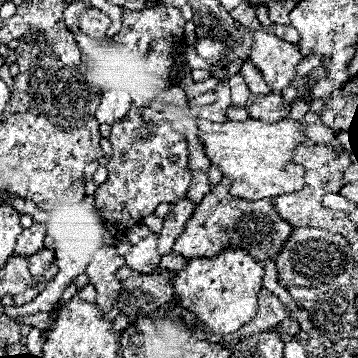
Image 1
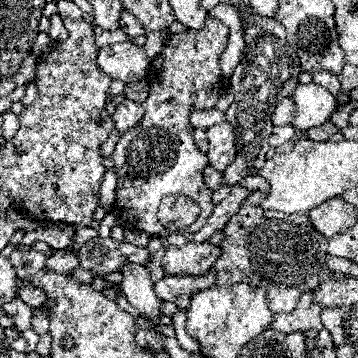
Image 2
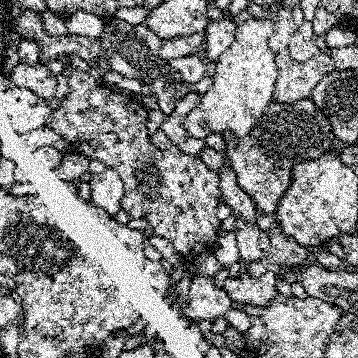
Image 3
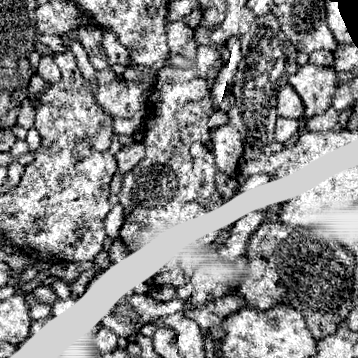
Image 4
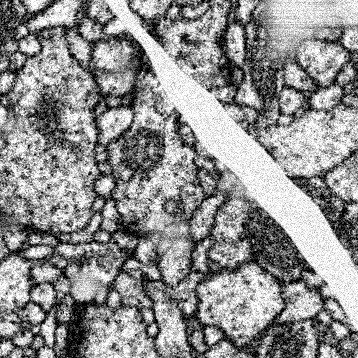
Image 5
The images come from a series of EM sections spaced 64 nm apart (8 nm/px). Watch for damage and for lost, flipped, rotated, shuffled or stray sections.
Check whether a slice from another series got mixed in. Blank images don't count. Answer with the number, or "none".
none

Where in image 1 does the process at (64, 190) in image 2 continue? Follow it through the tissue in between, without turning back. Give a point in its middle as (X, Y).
(38, 149)

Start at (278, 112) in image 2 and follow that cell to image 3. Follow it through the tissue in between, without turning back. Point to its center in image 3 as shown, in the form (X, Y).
(186, 46)

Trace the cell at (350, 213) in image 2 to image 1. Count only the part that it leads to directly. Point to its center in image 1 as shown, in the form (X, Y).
(305, 209)

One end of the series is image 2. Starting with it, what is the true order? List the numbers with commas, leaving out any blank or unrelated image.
2, 4, 5, 3, 1

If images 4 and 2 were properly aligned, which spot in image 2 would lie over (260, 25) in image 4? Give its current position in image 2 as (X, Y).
(265, 31)

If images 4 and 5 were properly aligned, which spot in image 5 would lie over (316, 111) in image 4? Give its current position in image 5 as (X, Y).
(323, 86)

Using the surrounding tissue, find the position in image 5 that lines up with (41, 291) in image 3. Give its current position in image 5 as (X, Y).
(22, 149)

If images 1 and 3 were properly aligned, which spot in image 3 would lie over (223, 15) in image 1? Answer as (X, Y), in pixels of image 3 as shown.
(103, 42)

